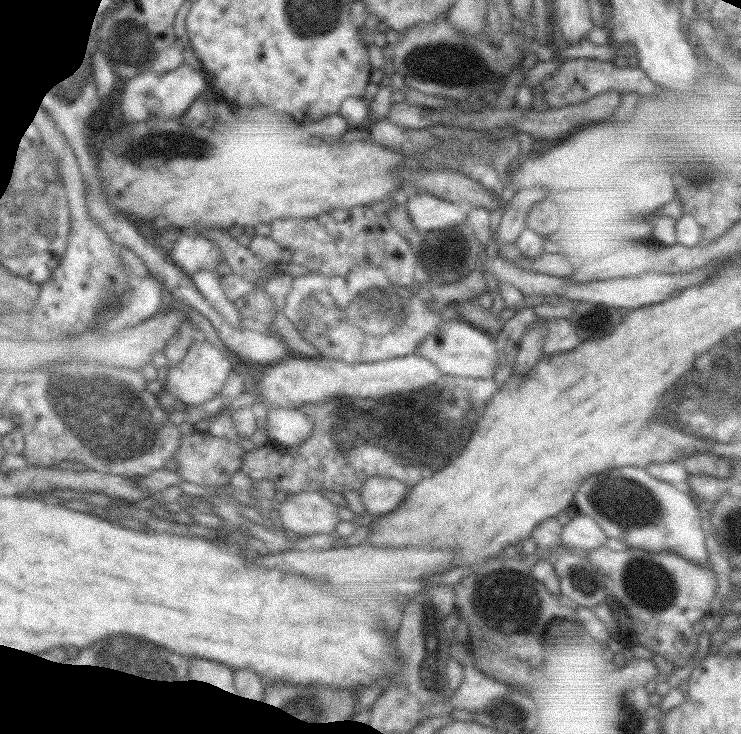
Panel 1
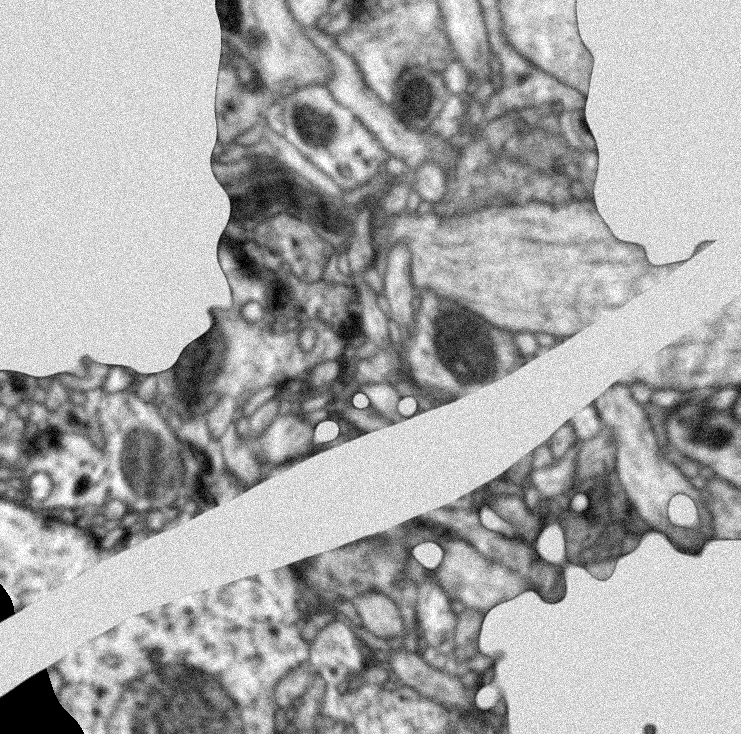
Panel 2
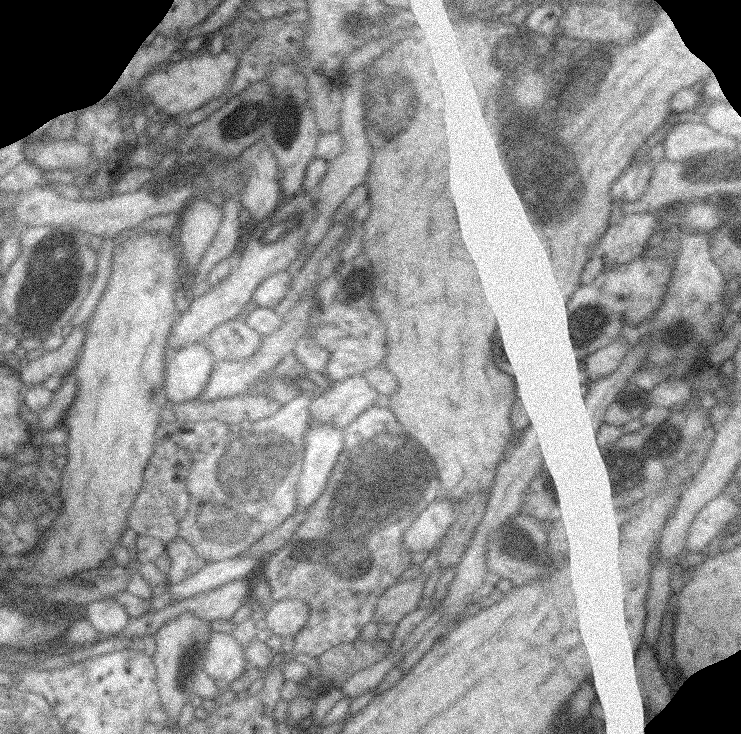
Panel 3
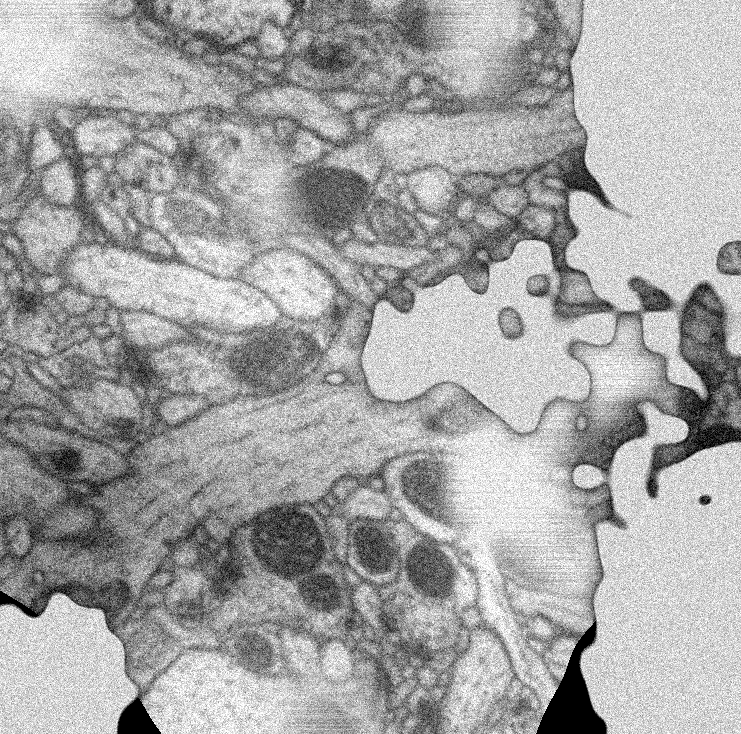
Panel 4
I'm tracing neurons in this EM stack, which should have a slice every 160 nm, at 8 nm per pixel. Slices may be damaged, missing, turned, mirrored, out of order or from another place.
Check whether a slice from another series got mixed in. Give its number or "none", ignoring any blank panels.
none

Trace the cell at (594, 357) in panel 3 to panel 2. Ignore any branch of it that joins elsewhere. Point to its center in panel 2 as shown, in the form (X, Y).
(429, 183)

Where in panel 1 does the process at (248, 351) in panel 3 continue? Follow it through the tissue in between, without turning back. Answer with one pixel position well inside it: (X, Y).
(514, 219)

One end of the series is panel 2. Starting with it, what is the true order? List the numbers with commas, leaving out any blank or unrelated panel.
2, 4, 1, 3

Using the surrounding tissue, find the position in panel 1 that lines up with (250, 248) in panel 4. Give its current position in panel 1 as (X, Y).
(389, 325)

